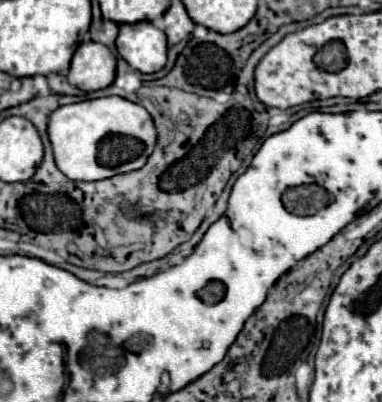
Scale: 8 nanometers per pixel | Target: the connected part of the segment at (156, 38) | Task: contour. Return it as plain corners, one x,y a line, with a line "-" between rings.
149,21
121,25
117,51
133,69
155,73
167,63
167,37

